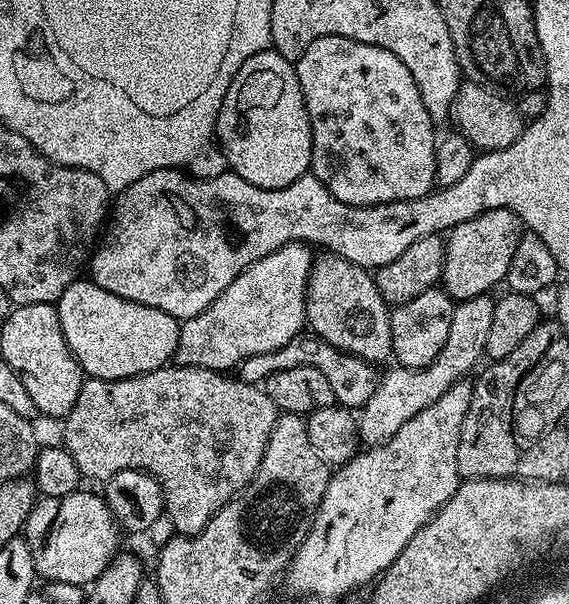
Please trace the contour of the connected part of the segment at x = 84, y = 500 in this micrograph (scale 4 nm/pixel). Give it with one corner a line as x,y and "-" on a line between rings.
85,492
41,497
25,520
23,539
29,544
33,571
38,578
89,587
117,556
117,520
100,492

